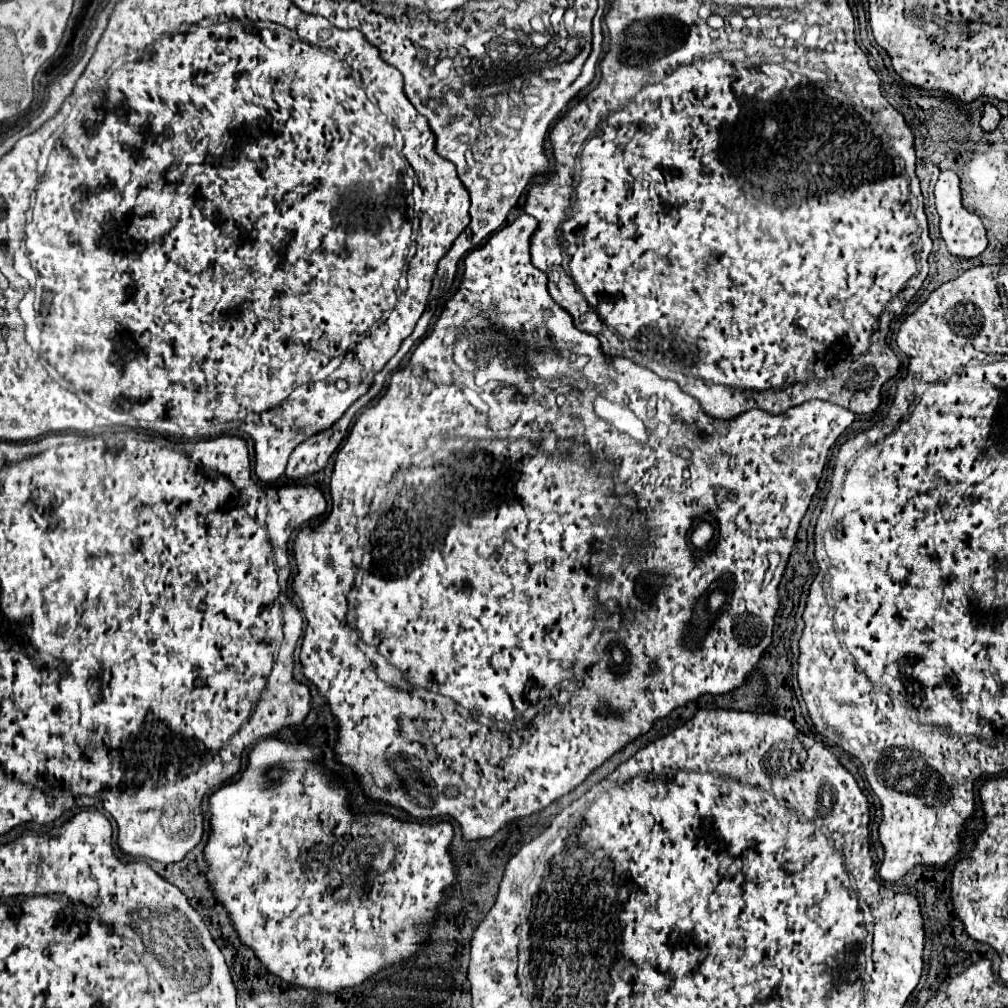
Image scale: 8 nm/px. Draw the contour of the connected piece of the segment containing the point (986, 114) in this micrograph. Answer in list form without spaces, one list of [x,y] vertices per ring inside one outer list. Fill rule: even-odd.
[[[985,104],[985,108],[983,108],[983,116],[981,116],[981,128],[983,128],[985,132],[991,132],[991,130],[997,128],[999,120],[1001,120],[999,110],[997,110],[993,104]]]

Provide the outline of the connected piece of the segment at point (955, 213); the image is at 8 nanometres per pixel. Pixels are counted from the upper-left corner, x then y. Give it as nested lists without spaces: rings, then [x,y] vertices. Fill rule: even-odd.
[[[951,170],[941,172],[941,176],[935,184],[935,202],[937,202],[937,212],[941,216],[941,238],[945,240],[947,250],[959,258],[977,258],[987,248],[985,228],[977,214],[971,214],[963,208],[959,178],[955,172],[951,172]]]

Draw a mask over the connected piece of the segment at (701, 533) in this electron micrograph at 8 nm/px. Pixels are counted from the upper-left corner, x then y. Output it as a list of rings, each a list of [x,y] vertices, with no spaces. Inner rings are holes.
[[[701,522],[701,524],[695,528],[695,532],[693,532],[693,536],[691,536],[691,542],[693,542],[695,548],[703,548],[711,538],[713,538],[713,528],[711,528],[711,524],[709,524],[709,522]]]

